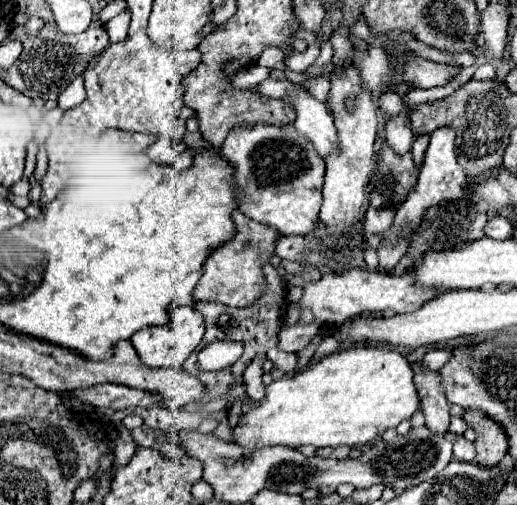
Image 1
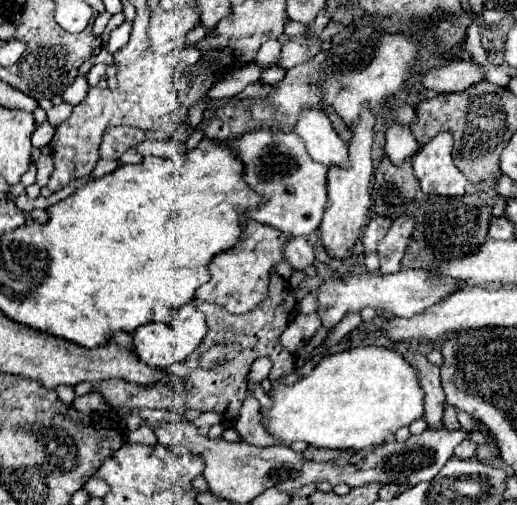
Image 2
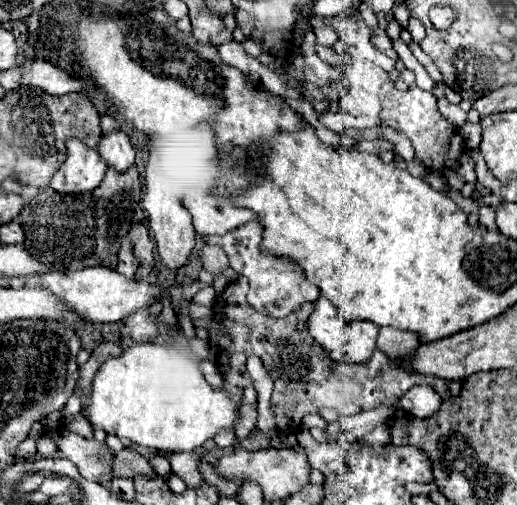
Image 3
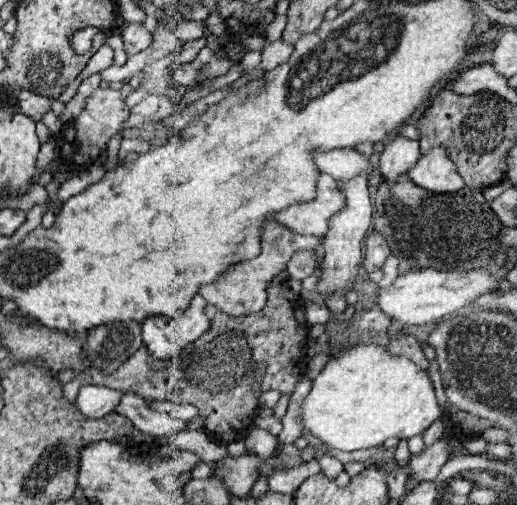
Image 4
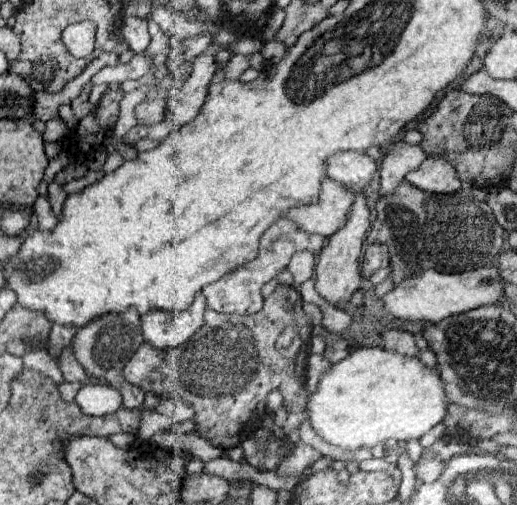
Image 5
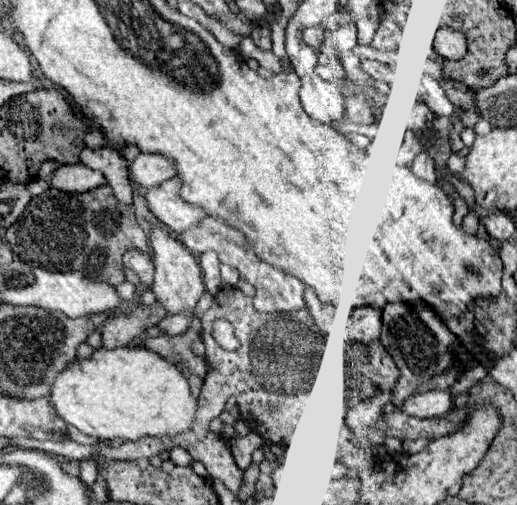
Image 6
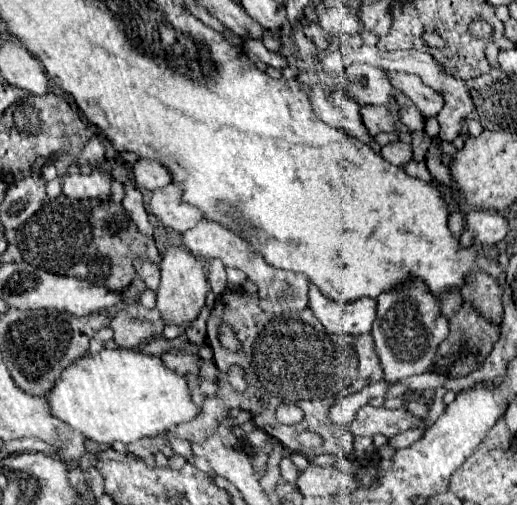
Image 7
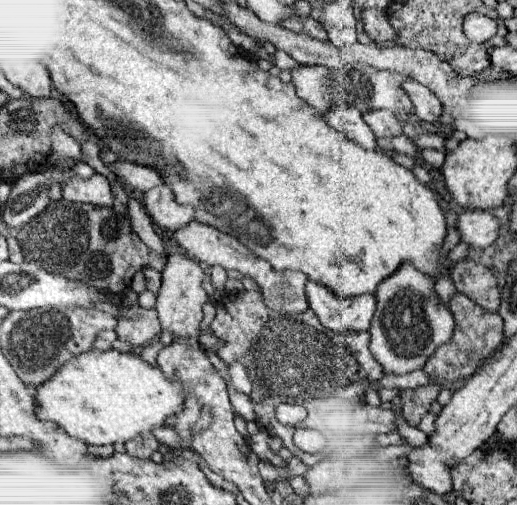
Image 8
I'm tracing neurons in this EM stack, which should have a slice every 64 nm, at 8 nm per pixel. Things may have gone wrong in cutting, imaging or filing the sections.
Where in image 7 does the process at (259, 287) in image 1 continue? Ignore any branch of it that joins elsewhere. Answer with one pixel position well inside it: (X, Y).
(281, 291)

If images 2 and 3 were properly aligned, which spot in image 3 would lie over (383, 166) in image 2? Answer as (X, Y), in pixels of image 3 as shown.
(133, 166)

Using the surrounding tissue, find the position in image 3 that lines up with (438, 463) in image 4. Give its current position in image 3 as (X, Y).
(78, 463)

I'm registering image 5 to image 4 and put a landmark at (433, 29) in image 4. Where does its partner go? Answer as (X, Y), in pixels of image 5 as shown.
(433, 29)

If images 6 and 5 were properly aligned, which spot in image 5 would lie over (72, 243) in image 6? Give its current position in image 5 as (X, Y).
(437, 246)

